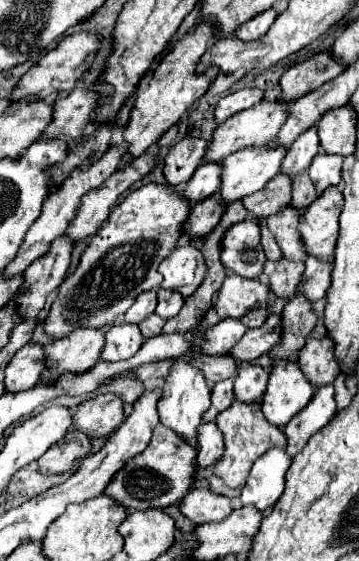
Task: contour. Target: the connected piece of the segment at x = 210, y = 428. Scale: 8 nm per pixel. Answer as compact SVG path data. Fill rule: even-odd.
M203 423L197 431L197 465L209 467L223 453L223 435L215 423Z

